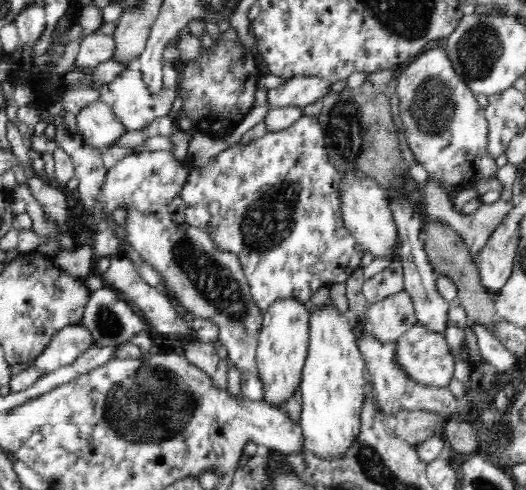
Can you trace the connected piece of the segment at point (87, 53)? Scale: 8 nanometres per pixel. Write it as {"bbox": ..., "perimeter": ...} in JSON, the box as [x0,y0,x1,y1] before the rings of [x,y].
{"bbox":[74,32,114,68],"perimeter":[[[95,32],[83,37],[74,63],[91,68],[111,59],[114,50],[112,35]]]}

